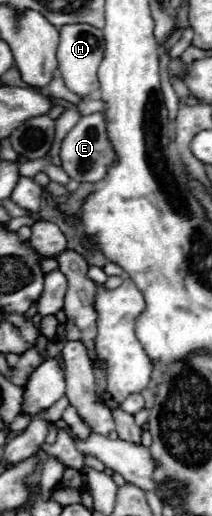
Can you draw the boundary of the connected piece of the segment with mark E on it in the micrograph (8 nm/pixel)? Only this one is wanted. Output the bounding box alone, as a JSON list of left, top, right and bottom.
[60,113,116,183]

